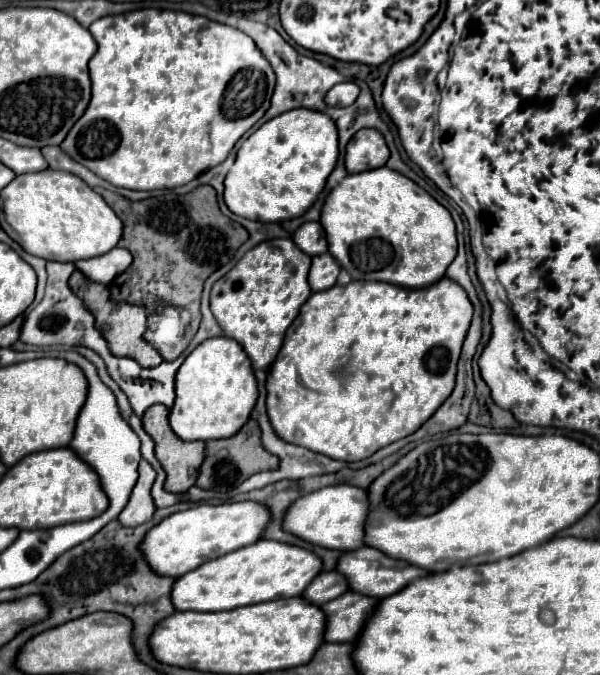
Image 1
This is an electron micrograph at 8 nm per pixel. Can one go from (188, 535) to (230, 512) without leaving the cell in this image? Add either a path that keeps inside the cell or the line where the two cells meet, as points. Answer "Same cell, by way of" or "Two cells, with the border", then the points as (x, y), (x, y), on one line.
Same cell, by way of (203, 526)

